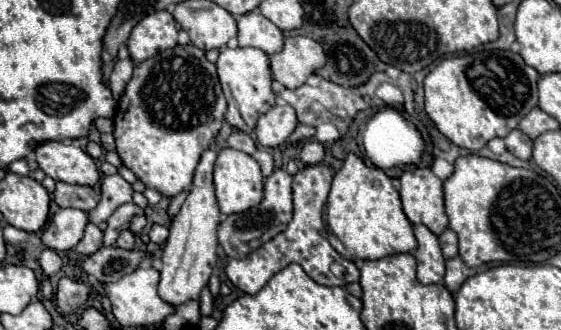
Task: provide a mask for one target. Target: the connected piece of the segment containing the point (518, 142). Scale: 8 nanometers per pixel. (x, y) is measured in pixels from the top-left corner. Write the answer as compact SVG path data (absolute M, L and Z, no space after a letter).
M514 129L510 131L506 137L504 137L504 143L508 147L508 151L512 155L516 155L518 159L530 159L532 157L532 139L528 135L524 135L520 129Z

